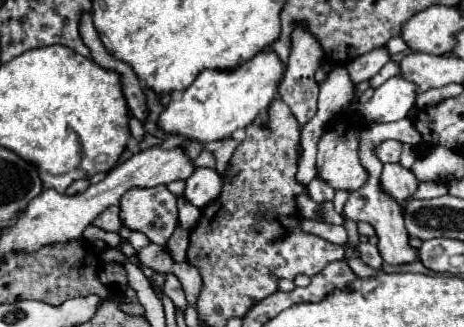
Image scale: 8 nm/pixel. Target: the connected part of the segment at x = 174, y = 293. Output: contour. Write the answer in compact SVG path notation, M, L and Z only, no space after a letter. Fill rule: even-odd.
M168 275L168 277L166 277L166 283L164 283L164 295L172 299L172 303L176 305L178 311L186 311L188 303L186 303L184 291L182 291L180 281L178 281L174 275Z

